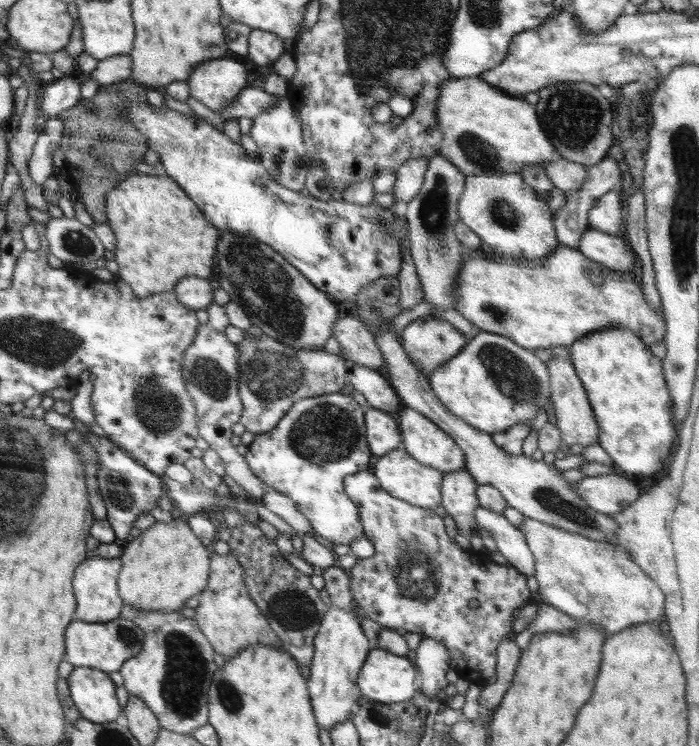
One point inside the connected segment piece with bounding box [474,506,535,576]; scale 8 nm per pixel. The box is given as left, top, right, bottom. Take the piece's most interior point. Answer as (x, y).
(511, 543)

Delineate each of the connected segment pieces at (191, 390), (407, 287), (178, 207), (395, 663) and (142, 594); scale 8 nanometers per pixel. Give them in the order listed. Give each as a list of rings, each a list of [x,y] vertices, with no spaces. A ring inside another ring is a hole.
[[[210,324],[198,325],[198,331],[194,339],[186,349],[182,357],[180,374],[186,382],[186,392],[190,394],[196,415],[198,418],[198,432],[210,449],[219,454],[224,463],[225,474],[261,502],[265,508],[278,514],[294,531],[300,535],[312,535],[314,533],[311,523],[304,514],[298,511],[297,505],[284,494],[260,481],[248,467],[245,458],[238,453],[238,448],[231,443],[230,438],[234,436],[232,426],[239,422],[242,414],[242,400],[238,393],[238,377],[241,376],[241,368],[238,367],[240,352],[236,350],[236,344],[228,341],[223,332],[218,332]]]
[[[408,244],[407,246],[402,245],[401,268],[397,276],[401,288],[398,304],[402,307],[402,311],[406,311],[414,307],[415,304],[424,301],[424,291],[422,291],[422,285],[412,261]]]
[[[134,172],[118,183],[105,198],[108,225],[116,236],[116,258],[120,270],[116,273],[119,280],[130,285],[134,294],[146,298],[151,294],[172,291],[176,283],[183,278],[200,276],[207,279],[213,272],[214,251],[218,245],[221,231],[206,220],[198,205],[186,194],[180,185],[170,176]]]
[[[372,649],[360,669],[357,685],[363,697],[386,704],[410,701],[417,692],[414,685],[418,670],[413,660],[382,649]]]
[[[185,517],[156,522],[122,549],[119,556],[122,568],[117,585],[126,606],[139,611],[176,612],[184,608],[185,601],[198,597],[207,585],[210,556],[206,545],[194,535]]]

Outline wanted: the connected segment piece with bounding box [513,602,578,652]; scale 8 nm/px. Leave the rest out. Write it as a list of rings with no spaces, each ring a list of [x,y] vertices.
[[[538,602],[537,609],[538,613],[532,623],[528,623],[522,632],[514,634],[513,639],[518,643],[521,652],[528,648],[528,643],[535,634],[546,631],[566,634],[578,629],[578,621],[561,610],[543,604],[543,602]]]

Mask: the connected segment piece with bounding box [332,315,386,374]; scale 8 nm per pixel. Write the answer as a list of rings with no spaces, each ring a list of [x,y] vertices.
[[[356,316],[336,319],[332,325],[332,338],[342,348],[342,356],[349,364],[359,364],[385,374],[386,362],[376,346],[375,335]]]

